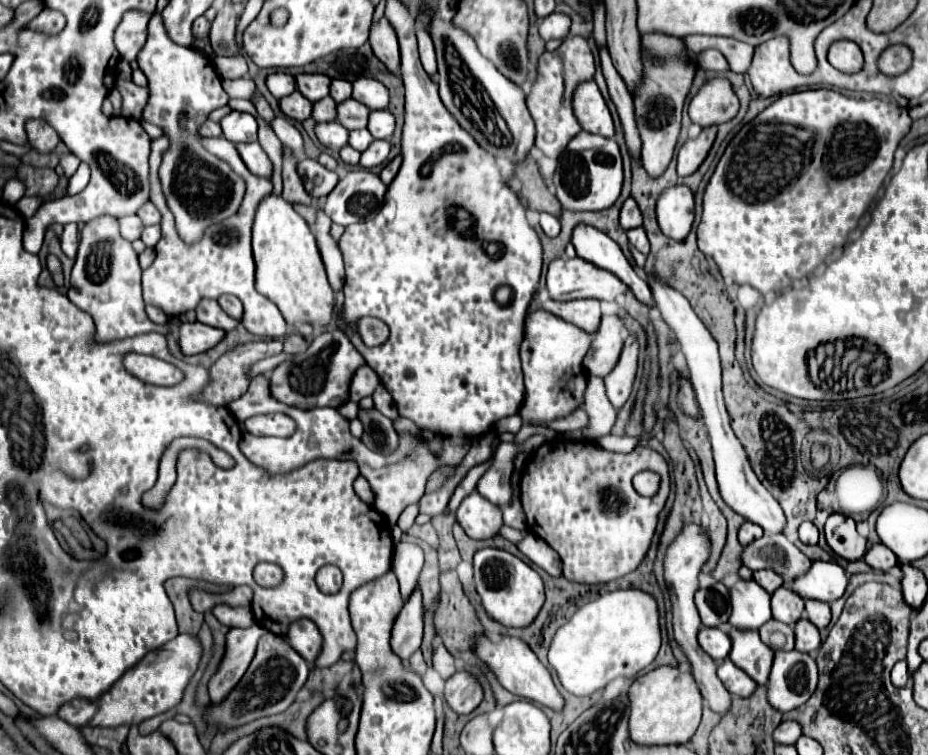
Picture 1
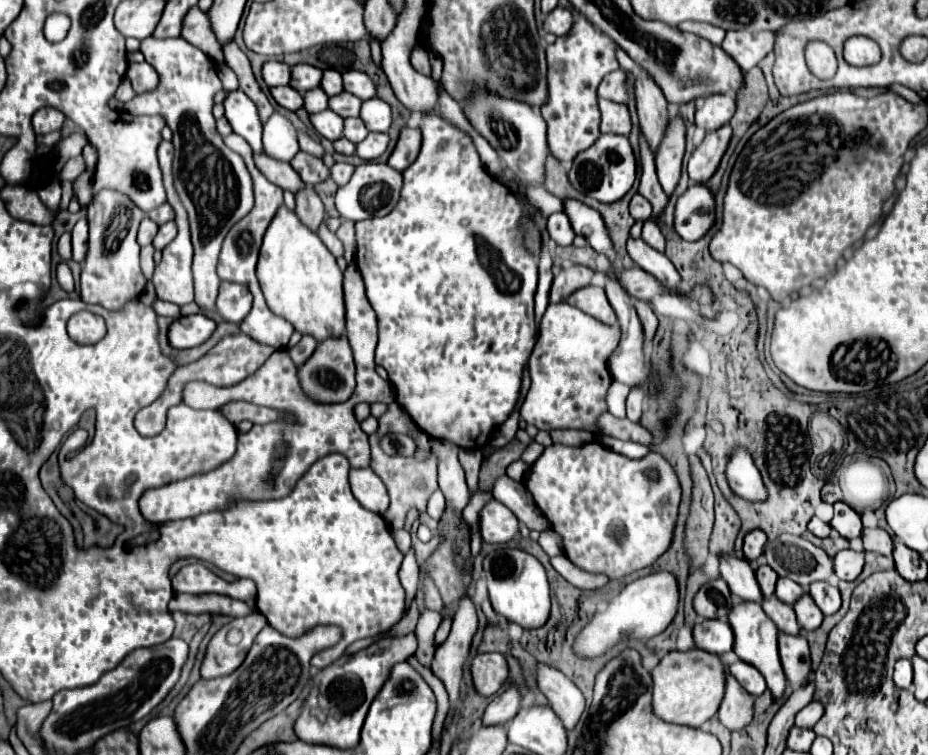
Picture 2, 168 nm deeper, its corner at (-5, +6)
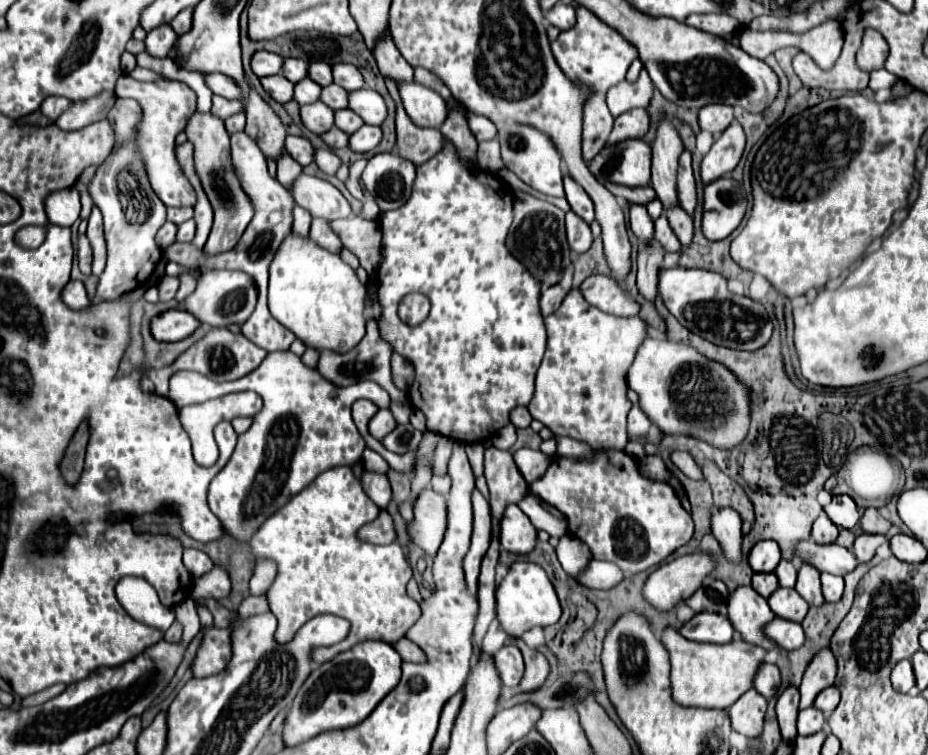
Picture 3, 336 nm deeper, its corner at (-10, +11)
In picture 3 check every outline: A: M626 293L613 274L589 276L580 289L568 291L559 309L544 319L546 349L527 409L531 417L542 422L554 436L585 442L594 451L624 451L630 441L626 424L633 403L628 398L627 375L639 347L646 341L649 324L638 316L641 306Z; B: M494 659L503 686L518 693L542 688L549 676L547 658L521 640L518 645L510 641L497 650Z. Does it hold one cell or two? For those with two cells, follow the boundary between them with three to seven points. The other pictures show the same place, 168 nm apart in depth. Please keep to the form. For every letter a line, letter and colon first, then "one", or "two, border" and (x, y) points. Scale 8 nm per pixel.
A: two, border (580, 289), (582, 295), (590, 303), (607, 313), (619, 316), (637, 315)
B: two, border (518, 645), (517, 647), (524, 663), (524, 671), (517, 689)

